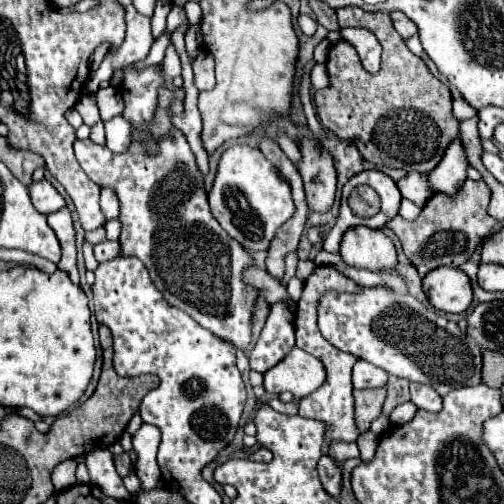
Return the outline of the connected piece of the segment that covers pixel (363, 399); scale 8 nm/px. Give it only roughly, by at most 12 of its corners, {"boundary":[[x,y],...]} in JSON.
{"boundary":[[354,391],[358,431],[378,417],[386,391]]}

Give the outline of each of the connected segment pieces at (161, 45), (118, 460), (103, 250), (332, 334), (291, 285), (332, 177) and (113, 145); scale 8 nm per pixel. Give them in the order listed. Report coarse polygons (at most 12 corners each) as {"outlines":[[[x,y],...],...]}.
{"outlines":[[[168,29],[154,41],[146,61],[136,67],[162,63],[170,45]],[[126,452],[116,455],[114,463],[122,477],[134,471]],[[102,241],[94,247],[100,263],[120,253],[118,241]],[[384,287],[328,291],[318,327],[440,397],[482,383],[456,321]],[[296,276],[286,286],[288,294],[297,305],[303,282]],[[304,141],[302,163],[310,211],[332,209],[336,171],[318,141]],[[122,117],[106,121],[106,147],[130,147],[130,125]]]}

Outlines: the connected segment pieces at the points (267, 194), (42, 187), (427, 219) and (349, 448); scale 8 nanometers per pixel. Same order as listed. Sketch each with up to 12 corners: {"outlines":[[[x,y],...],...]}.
{"outlines":[[[260,149],[222,153],[208,199],[250,251],[268,251],[294,213]],[[46,179],[28,187],[34,207],[44,215],[66,207]],[[466,179],[418,219],[388,227],[420,277],[460,267],[498,223],[491,191]],[[334,443],[330,455],[336,461],[358,457],[356,443]]]}

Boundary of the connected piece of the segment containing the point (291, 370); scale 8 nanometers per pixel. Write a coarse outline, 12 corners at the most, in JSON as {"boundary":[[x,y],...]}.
{"boundary":[[294,347],[264,373],[264,389],[302,399],[318,389],[324,365]]}

